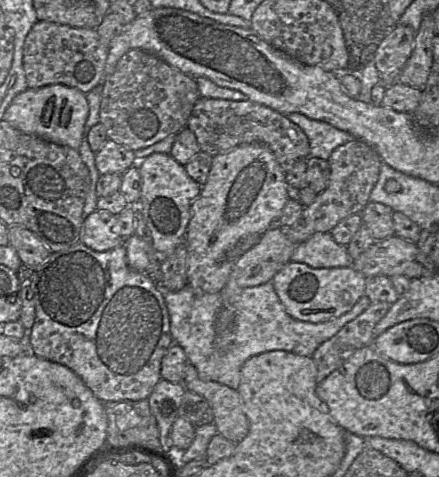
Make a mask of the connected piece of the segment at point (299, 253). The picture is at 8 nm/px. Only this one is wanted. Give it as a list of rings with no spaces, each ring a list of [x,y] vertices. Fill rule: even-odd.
[[[330,232],[316,233],[296,245],[291,260],[312,268],[352,266],[347,247],[338,244]]]

